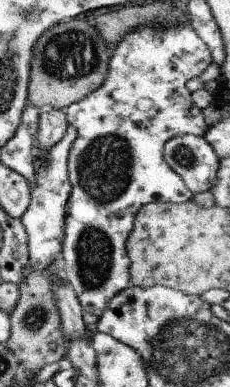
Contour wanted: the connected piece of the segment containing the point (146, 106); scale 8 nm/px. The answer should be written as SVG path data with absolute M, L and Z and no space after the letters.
M184 16L177 25L169 25L169 27L161 27L161 25L149 27L149 25L143 23L141 27L129 31L129 33L117 43L117 47L111 51L109 70L107 71L107 77L105 77L103 85L101 85L96 91L93 91L93 93L89 93L89 95L87 95L82 101L73 103L62 110L63 113L65 113L68 125L75 127L78 133L77 139L75 139L75 143L71 145L71 151L69 151L68 155L68 179L71 183L72 191L69 195L69 201L67 201L65 236L63 237L63 244L61 247L61 258L65 260L65 270L62 274L74 289L81 308L89 313L93 313L93 315L99 318L107 308L109 301L111 301L119 291L124 291L126 288L132 286L130 279L130 260L127 255L125 243L127 242L127 239L129 239L129 231L133 229L135 215L137 215L139 209L152 202L170 202L177 204L185 203L185 201L190 201L194 198L194 194L185 186L183 179L166 165L163 153L165 143L168 143L173 137L187 134L195 134L196 136L204 137L205 133L209 131L210 125L207 123L205 111L199 109L197 105L194 105L191 93L188 91L186 84L189 82L189 79L201 76L211 63L211 51L199 38L195 29L191 27L189 16Z

